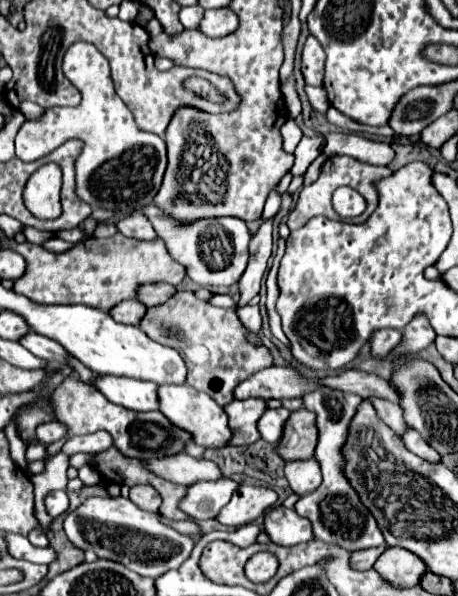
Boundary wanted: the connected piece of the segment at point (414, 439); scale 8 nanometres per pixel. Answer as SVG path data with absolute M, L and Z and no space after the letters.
M408 429L406 431L406 435L402 437L402 441L404 441L404 445L412 451L412 453L416 453L418 457L424 457L424 459L428 459L428 463L440 463L442 459L440 459L440 455L420 437L420 433L418 431L414 431L414 429Z

